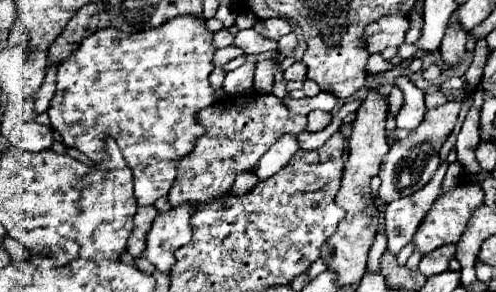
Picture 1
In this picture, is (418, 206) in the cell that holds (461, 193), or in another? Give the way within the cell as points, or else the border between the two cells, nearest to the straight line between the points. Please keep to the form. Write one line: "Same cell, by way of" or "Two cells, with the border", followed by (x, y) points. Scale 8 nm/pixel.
Two cells, with the border (411, 242), (422, 218), (425, 217), (433, 206), (435, 199), (442, 193)

